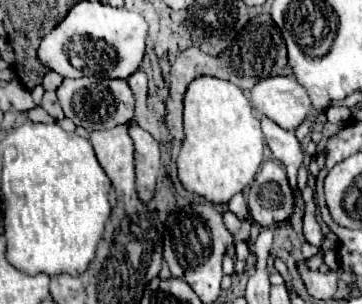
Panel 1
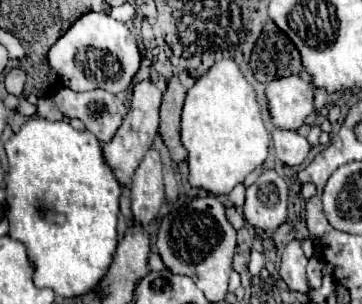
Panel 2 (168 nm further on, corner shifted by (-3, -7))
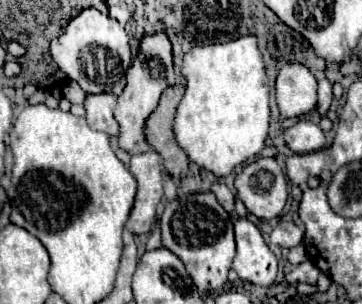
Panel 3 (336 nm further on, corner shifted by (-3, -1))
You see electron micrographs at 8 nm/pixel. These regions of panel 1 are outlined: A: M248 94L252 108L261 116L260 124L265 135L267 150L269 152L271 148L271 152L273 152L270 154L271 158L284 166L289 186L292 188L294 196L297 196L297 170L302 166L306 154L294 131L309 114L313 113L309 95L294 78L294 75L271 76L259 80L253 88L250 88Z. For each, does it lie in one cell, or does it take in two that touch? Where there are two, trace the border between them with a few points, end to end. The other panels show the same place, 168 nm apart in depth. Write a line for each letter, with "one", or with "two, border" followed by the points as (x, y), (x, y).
A: two, border (261, 116), (268, 117), (284, 129), (293, 131)

